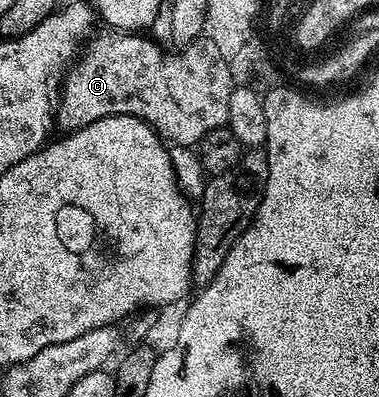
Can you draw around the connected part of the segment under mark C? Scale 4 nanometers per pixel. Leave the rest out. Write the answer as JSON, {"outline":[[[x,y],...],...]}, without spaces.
{"outline":[[[104,31],[98,32],[84,46],[83,52],[69,66],[64,82],[59,90],[59,100],[55,106],[55,121],[58,126],[62,125],[62,130],[72,131],[74,129],[82,129],[91,123],[95,123],[99,119],[107,119],[108,117],[138,117],[140,121],[146,121],[152,129],[155,130],[158,137],[162,141],[173,147],[193,147],[201,141],[205,133],[215,131],[216,128],[227,126],[227,102],[231,99],[231,91],[235,84],[233,73],[229,70],[230,62],[225,60],[223,55],[219,53],[219,48],[215,47],[215,43],[208,39],[198,39],[184,46],[177,53],[164,53],[159,46],[153,41],[148,41],[145,35],[137,31]]]}

